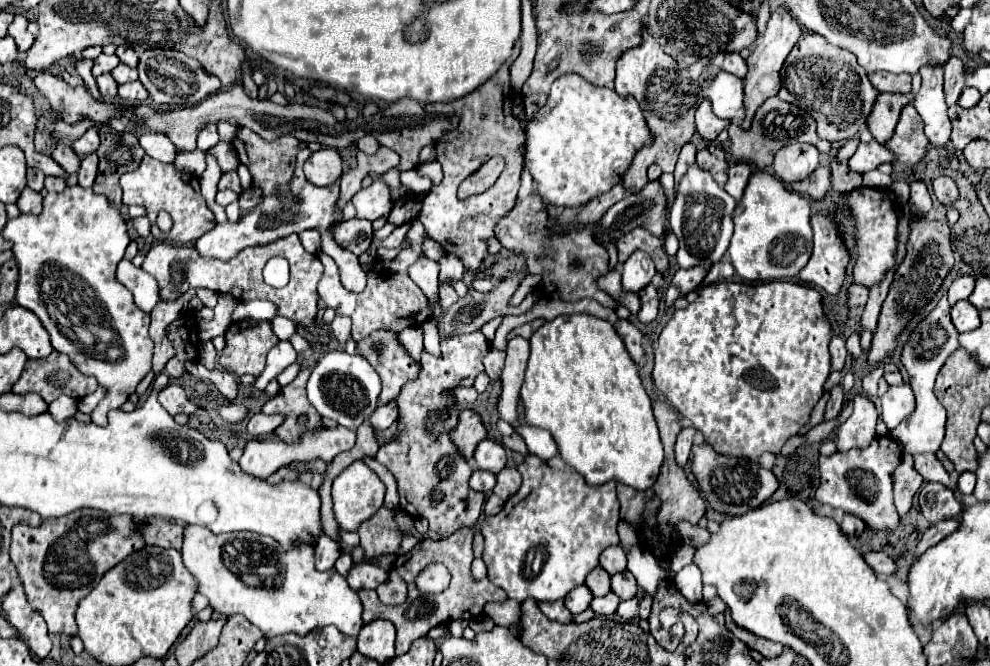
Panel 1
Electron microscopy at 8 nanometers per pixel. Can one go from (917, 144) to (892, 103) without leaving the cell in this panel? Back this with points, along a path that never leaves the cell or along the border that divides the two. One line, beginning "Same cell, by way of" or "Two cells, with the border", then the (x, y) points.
Two cells, with the border (886, 145), (886, 143), (893, 137), (893, 134), (895, 133), (895, 128), (897, 127), (903, 108), (907, 104), (910, 104), (911, 102)

